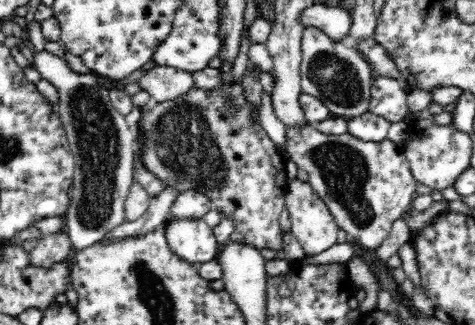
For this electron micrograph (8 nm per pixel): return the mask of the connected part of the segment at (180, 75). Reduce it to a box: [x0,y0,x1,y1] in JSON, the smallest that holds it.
[138,64,194,103]

